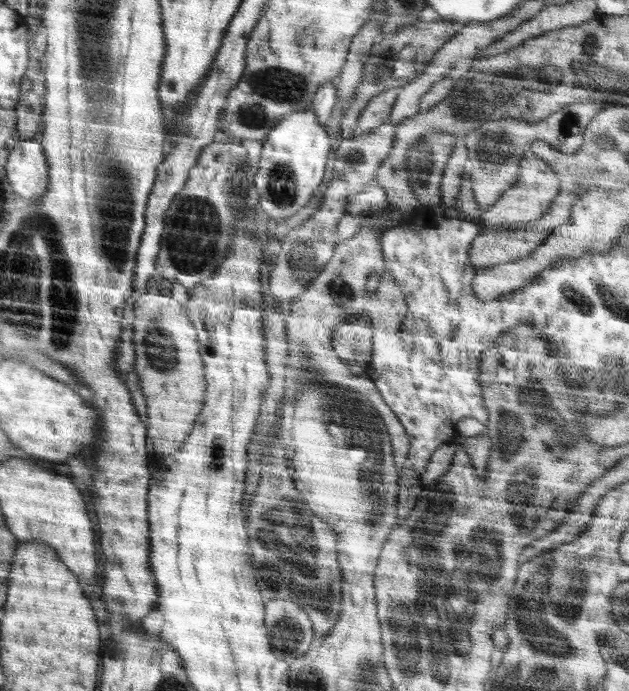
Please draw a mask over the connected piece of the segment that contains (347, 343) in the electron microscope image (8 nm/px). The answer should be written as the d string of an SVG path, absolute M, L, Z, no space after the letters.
M360 317L355 322L346 322L334 328L334 350L338 354L338 358L350 362L350 364L358 364L360 368L366 366L370 362L370 354L373 344L372 336L374 336L373 326L369 318Z

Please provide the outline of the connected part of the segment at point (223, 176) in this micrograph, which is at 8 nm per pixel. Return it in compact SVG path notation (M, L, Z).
M216 139L200 151L196 164L189 170L188 180L178 196L174 196L166 216L164 230L159 244L156 260L156 275L167 278L172 283L178 282L190 292L202 281L213 276L221 262L226 258L226 251L233 244L234 226L243 228L247 234L256 238L264 236L267 242L268 232L274 226L254 205L254 218L238 220L234 218L234 208L242 207L244 200L234 200L230 192L234 189L234 176L250 178L252 181L253 161L259 160L263 141L244 140L223 141Z

